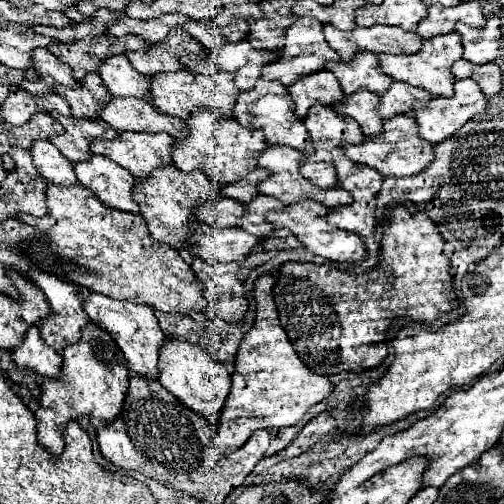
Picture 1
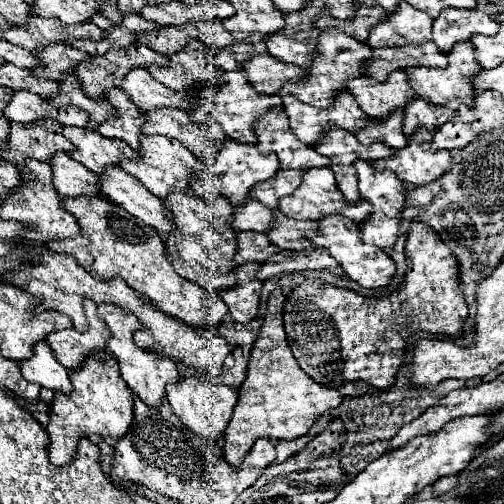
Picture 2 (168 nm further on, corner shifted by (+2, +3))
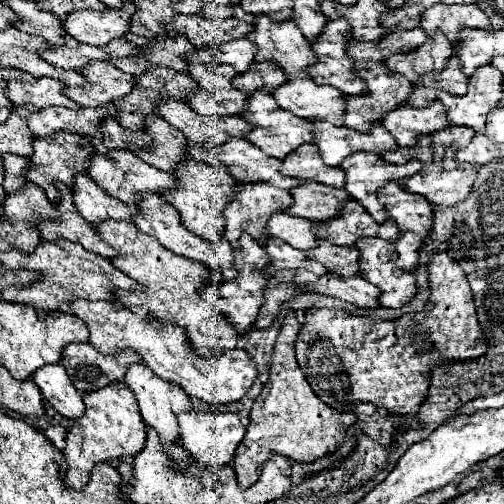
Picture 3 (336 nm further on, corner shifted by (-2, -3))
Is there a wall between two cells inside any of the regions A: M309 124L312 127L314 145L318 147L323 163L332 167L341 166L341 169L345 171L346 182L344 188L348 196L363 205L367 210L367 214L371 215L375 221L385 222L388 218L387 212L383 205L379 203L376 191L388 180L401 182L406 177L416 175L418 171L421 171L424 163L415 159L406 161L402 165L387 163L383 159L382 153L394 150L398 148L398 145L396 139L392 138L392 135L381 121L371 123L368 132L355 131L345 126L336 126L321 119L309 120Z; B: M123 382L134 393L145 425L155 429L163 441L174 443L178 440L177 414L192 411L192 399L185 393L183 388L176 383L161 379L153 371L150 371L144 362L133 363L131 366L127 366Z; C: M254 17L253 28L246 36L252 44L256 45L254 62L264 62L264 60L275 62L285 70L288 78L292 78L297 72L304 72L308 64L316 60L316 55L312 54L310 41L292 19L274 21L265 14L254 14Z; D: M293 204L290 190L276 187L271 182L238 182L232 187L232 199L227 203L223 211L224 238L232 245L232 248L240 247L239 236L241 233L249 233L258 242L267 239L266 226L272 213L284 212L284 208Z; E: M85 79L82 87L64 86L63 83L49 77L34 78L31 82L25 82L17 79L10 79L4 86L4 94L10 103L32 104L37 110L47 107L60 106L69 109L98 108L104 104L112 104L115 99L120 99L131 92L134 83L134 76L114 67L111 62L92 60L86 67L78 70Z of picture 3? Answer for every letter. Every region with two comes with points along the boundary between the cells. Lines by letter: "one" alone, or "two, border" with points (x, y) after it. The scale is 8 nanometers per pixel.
A: two, border (381, 155), (366, 150), (356, 150), (347, 155), (339, 163), (340, 165)
B: one
C: one
D: one
E: two, border (64, 86), (61, 91), (80, 106)

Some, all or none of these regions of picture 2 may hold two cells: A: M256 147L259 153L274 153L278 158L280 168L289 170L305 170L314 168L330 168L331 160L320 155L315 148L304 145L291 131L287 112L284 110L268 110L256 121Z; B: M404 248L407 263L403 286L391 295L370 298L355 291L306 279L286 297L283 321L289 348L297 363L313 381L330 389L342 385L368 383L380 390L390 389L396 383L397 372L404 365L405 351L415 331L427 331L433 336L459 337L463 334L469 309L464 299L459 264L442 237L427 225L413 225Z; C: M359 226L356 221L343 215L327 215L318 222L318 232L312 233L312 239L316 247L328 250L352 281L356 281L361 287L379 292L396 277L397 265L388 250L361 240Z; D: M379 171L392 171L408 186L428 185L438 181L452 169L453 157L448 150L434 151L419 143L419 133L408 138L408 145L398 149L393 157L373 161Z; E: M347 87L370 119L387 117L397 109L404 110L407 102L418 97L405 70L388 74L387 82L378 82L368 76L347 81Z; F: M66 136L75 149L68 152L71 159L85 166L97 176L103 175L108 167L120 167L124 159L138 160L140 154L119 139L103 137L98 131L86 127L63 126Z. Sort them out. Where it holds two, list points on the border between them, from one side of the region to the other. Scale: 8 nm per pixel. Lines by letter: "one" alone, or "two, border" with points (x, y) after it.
A: one
B: one
C: one
D: one
E: one
F: one

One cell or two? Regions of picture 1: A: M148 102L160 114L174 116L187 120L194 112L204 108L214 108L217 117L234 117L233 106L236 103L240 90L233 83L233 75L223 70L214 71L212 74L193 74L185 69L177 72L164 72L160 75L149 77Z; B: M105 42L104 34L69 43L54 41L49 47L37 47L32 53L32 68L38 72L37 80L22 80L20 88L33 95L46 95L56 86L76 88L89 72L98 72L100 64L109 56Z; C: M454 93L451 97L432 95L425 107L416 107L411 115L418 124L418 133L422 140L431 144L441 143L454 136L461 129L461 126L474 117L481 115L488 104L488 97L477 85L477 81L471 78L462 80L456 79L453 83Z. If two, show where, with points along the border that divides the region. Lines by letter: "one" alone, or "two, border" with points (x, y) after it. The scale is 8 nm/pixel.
A: one
B: two, border (46, 49), (70, 67), (74, 78), (78, 82)
C: one

